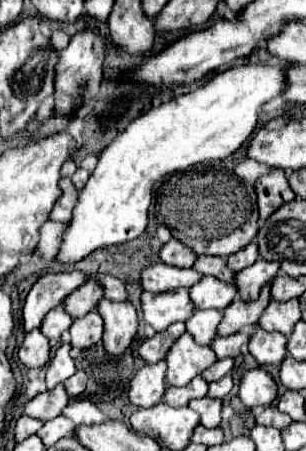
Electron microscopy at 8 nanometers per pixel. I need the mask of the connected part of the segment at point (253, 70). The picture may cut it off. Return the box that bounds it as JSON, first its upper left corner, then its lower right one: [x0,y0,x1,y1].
[57,61,289,263]

